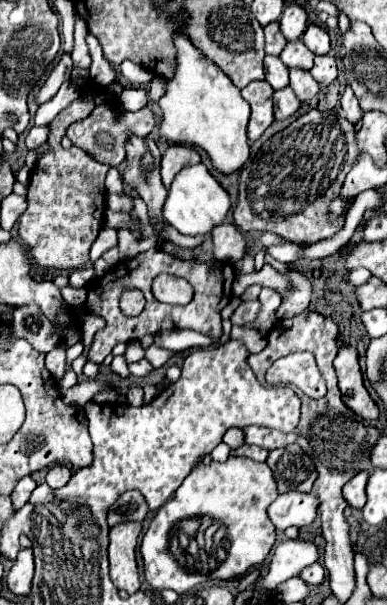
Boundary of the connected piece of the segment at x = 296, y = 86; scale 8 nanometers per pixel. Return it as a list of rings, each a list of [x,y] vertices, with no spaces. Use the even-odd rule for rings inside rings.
[[[290,69],[290,87],[300,101],[310,101],[320,89],[314,77],[304,69]]]

